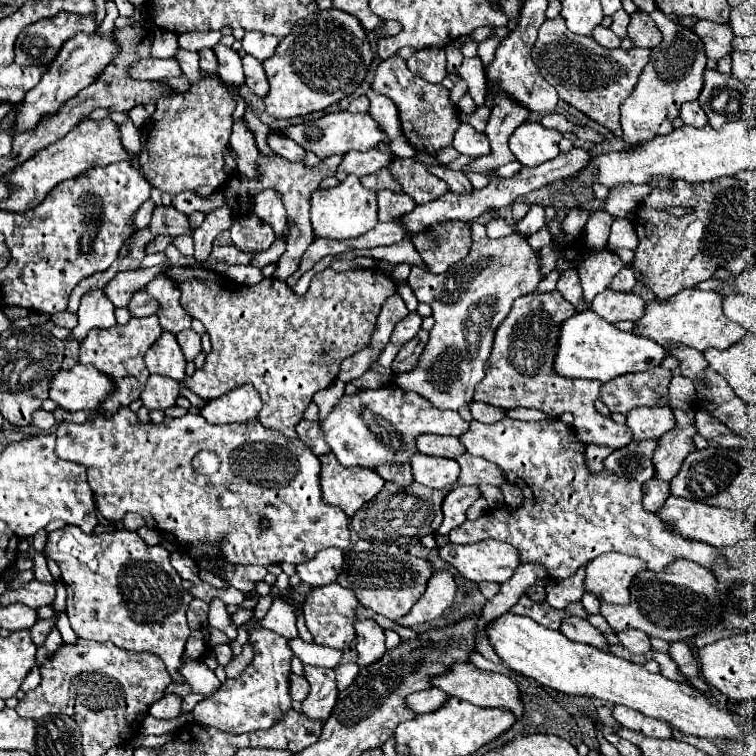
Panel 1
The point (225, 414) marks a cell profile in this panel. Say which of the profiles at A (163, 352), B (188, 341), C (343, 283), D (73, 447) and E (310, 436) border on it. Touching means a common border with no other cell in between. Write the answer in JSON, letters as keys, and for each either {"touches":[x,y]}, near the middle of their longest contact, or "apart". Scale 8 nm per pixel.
{"A":"apart","B":"apart","C":{"touches":[242,386]},"D":{"touches":[225,423]},"E":"apart"}

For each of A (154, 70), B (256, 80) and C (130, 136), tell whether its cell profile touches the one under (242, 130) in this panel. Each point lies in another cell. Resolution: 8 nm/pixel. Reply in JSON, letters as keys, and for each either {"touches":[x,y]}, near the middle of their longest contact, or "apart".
{"A":"apart","B":"apart","C":"apart"}

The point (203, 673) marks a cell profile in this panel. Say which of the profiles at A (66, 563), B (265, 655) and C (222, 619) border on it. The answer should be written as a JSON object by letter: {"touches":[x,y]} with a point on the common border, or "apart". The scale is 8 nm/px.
{"A":{"touches":[180,671]},"B":{"touches":[213,692]},"C":"apart"}

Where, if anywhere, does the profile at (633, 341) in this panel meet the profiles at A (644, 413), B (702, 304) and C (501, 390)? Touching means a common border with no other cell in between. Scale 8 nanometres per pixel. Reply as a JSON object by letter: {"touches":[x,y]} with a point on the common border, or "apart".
{"A":"apart","B":{"touches":[651,339]},"C":{"touches":[556,353]}}

